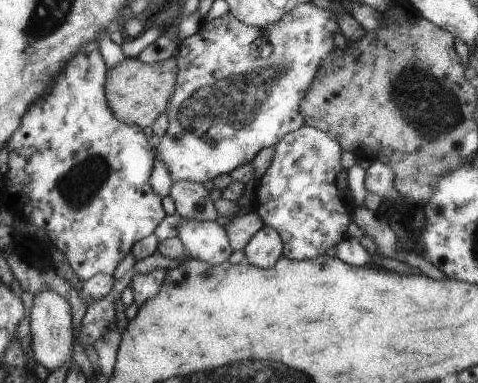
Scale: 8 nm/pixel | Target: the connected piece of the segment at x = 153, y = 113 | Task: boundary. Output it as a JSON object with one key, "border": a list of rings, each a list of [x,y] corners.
{"border":[[[175,54],[155,64],[145,64],[133,57],[126,57],[119,66],[109,69],[106,95],[113,112],[122,121],[135,123],[143,128],[152,127],[157,118],[168,109],[177,81],[178,60]]]}

